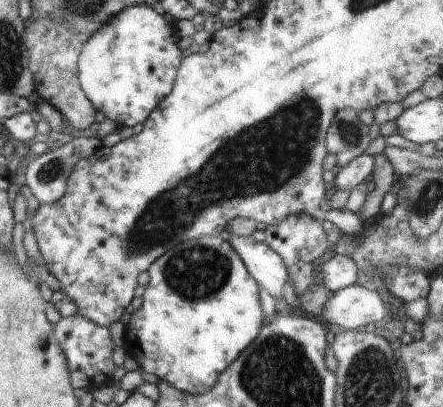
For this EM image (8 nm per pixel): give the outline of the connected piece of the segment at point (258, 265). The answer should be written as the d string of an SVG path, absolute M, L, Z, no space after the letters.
M231 236L230 245L240 257L254 281L266 289L276 300L283 298L287 267L284 260L265 242L257 242L251 236Z

